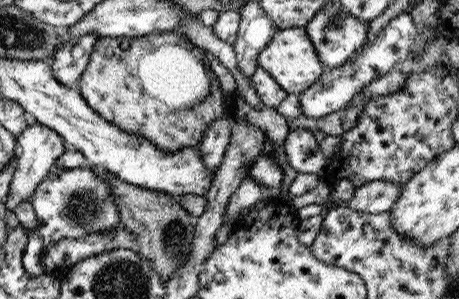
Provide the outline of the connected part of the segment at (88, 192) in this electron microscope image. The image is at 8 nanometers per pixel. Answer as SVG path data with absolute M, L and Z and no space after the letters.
M92 168L51 170L27 202L32 205L37 219L37 234L44 246L42 254L45 249L63 242L65 238L77 240L87 234L115 232L122 225L110 184Z

